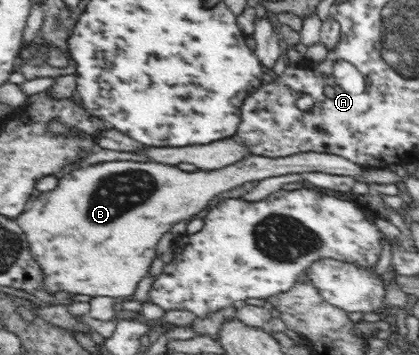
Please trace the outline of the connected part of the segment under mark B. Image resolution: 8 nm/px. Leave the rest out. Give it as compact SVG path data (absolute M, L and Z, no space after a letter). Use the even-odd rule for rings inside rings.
M304 152L286 156L286 158L267 158L253 155L241 162L224 166L218 170L200 170L186 172L177 166L156 164L156 162L100 162L85 168L78 167L68 173L58 175L57 186L48 192L39 192L26 209L16 218L30 247L30 255L36 259L44 271L44 291L53 293L88 294L88 296L112 296L127 298L134 295L138 282L148 274L150 265L157 255L157 244L164 234L182 220L191 220L201 210L207 210L207 204L217 194L236 188L247 182L259 182L270 176L282 174L302 174L302 172L326 172L338 176L352 176L368 184L384 184L393 188L393 184L402 180L390 169L372 169L360 166L350 160L330 154Z

